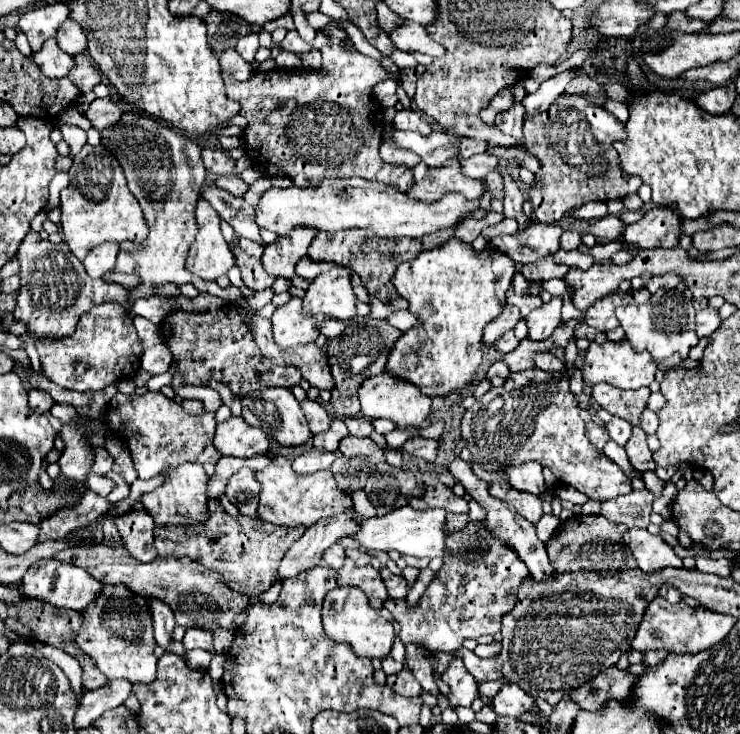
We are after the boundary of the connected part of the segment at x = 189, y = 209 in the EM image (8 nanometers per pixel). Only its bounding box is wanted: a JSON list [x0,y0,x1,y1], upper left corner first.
[101,113,243,305]

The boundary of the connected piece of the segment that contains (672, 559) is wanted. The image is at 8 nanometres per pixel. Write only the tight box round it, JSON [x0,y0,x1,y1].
[627,529,683,571]

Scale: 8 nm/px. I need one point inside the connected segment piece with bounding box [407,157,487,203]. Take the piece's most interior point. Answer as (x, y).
(439, 181)

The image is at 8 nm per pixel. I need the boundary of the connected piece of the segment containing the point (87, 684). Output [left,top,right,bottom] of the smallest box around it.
[3,599,107,691]

